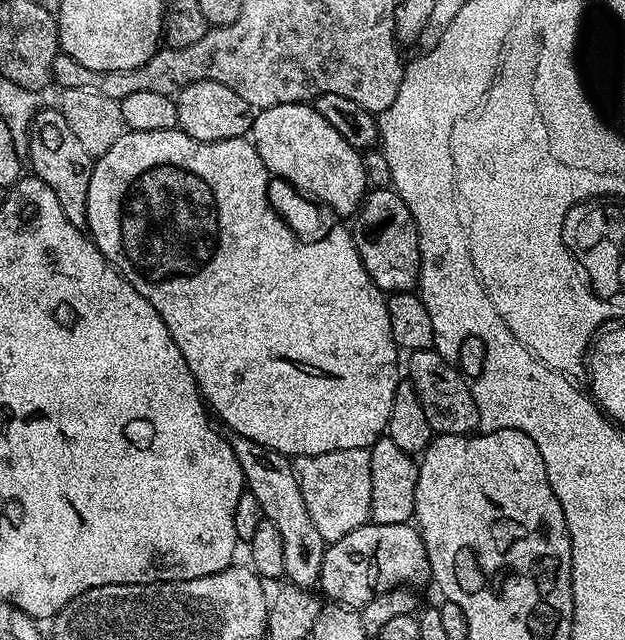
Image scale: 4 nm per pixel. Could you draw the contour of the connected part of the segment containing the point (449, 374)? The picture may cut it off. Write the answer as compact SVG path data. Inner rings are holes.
M433 348L411 352L405 357L404 372L408 383L416 390L424 418L428 418L430 431L444 436L468 436L478 428L478 411L471 381L446 361Z

